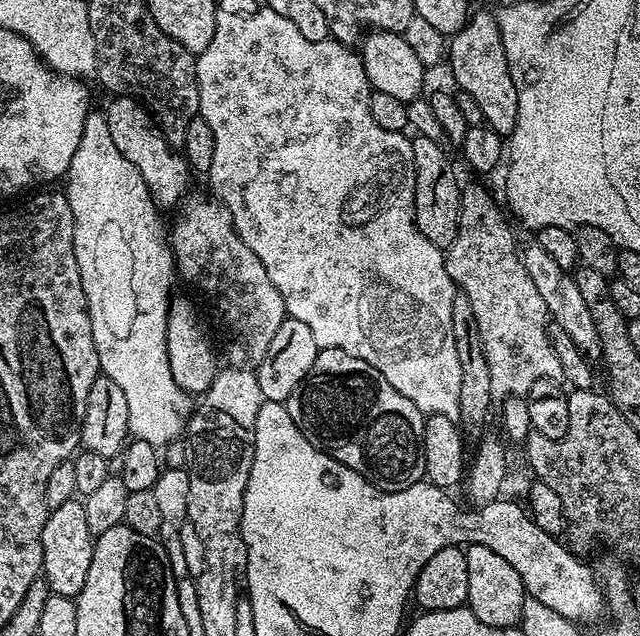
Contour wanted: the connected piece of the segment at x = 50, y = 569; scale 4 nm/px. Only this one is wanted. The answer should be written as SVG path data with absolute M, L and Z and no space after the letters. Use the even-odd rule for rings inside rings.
M77 497L68 499L60 504L60 508L47 513L42 533L41 577L46 578L50 593L77 599L84 588L84 580L88 580L88 564L92 564L94 540L95 535L88 528L82 502Z

